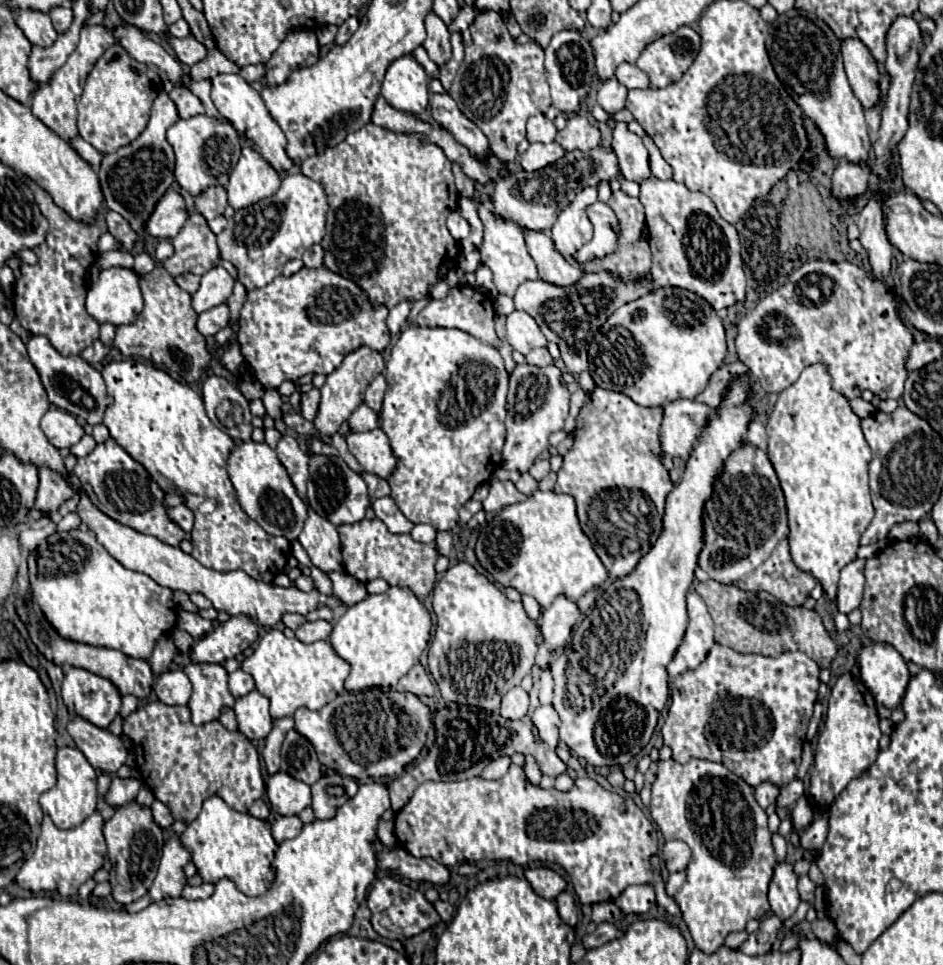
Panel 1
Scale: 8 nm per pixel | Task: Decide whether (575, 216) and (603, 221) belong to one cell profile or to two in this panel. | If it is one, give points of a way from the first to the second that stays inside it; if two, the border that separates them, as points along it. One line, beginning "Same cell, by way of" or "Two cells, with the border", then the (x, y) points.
Two cells, with the border (571, 262), (572, 255), (586, 243), (589, 243), (594, 236), (594, 226), (591, 224), (586, 211), (591, 204), (598, 202)

